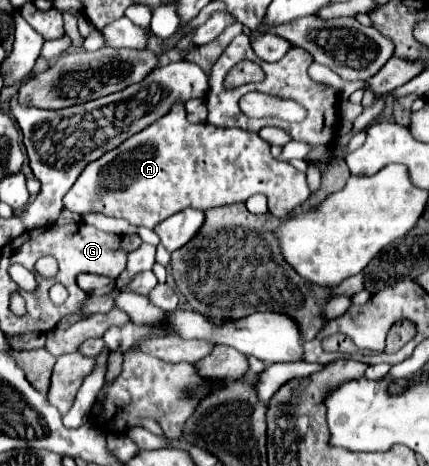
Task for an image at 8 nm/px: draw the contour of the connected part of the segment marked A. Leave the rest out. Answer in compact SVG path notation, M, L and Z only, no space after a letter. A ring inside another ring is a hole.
M177 101L167 115L153 121L147 129L135 133L131 139L123 141L119 147L105 153L101 159L89 163L69 193L63 197L65 209L85 215L85 213L103 213L107 217L123 217L133 225L143 225L153 229L167 217L195 207L207 211L211 207L243 203L251 195L263 193L269 199L271 215L283 219L297 205L309 197L309 187L305 175L299 173L289 163L279 163L269 153L269 143L265 143L257 133L243 129L225 129L209 123L189 123L185 113L185 103Z

